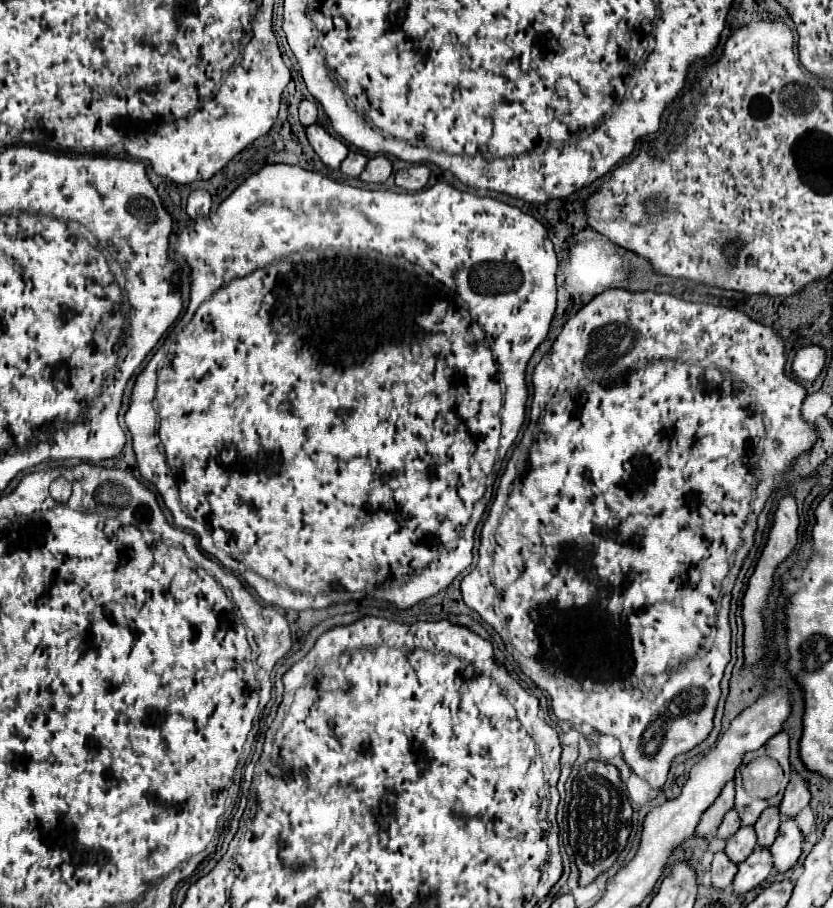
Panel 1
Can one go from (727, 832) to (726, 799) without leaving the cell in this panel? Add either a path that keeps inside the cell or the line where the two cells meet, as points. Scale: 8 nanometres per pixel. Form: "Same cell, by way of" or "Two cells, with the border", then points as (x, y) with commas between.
Two cells, with the border (715, 836), (715, 833), (719, 829), (719, 826), (721, 825), (721, 822), (723, 821), (725, 814), (727, 814), (729, 810), (734, 809)

